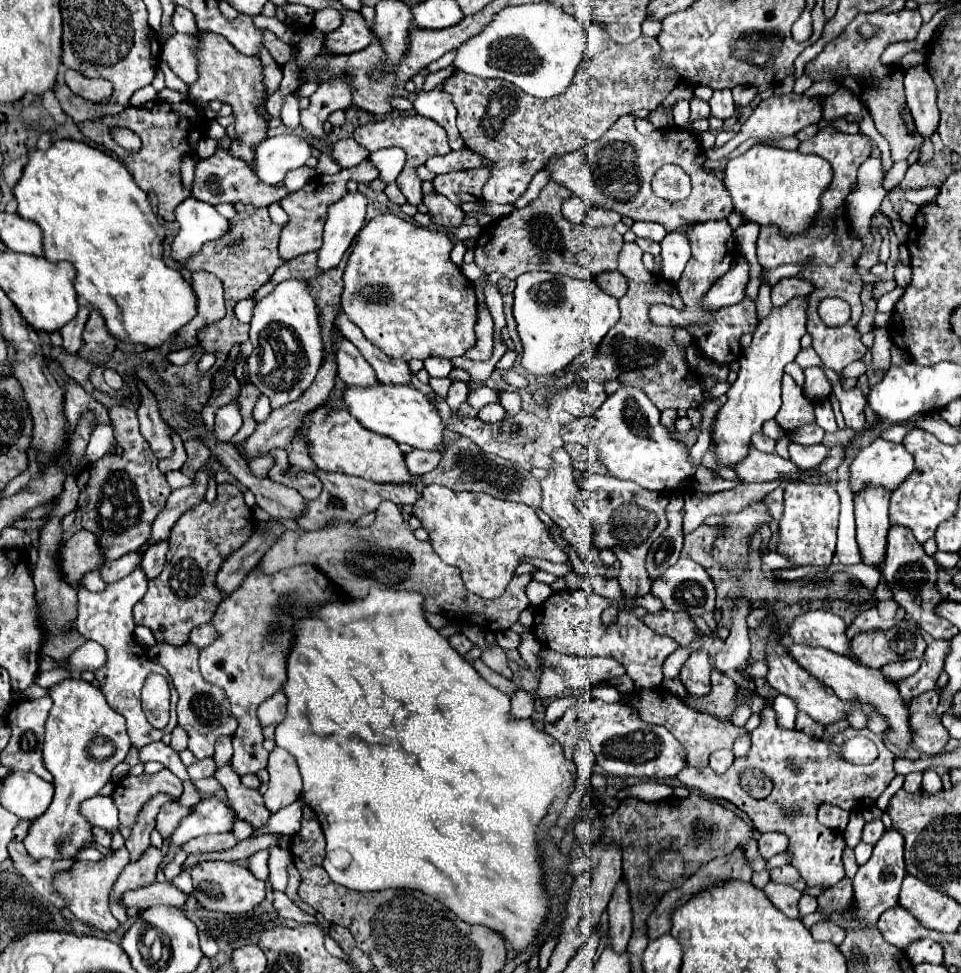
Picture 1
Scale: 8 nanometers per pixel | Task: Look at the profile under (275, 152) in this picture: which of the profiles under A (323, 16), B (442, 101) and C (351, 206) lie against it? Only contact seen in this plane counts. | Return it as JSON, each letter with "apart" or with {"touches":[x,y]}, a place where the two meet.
{"A":"apart","B":"apart","C":"apart"}

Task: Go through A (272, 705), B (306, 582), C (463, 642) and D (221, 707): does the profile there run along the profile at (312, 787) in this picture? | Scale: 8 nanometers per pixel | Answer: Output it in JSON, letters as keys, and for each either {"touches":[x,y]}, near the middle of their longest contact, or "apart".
{"A":{"touches":[286,707]},"B":{"touches":[294,635]},"C":{"touches":[454,648]},"D":"apart"}

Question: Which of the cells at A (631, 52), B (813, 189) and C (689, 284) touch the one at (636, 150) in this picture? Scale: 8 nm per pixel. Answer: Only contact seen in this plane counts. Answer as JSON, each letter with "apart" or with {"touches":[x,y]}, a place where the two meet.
{"A":{"touches":[598,138]},"B":{"touches":[728,195]},"C":{"touches":[706,221]}}

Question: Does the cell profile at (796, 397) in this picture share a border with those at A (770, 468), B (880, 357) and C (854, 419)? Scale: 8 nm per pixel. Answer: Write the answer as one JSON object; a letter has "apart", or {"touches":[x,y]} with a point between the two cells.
{"A":"apart","B":"apart","C":"apart"}

